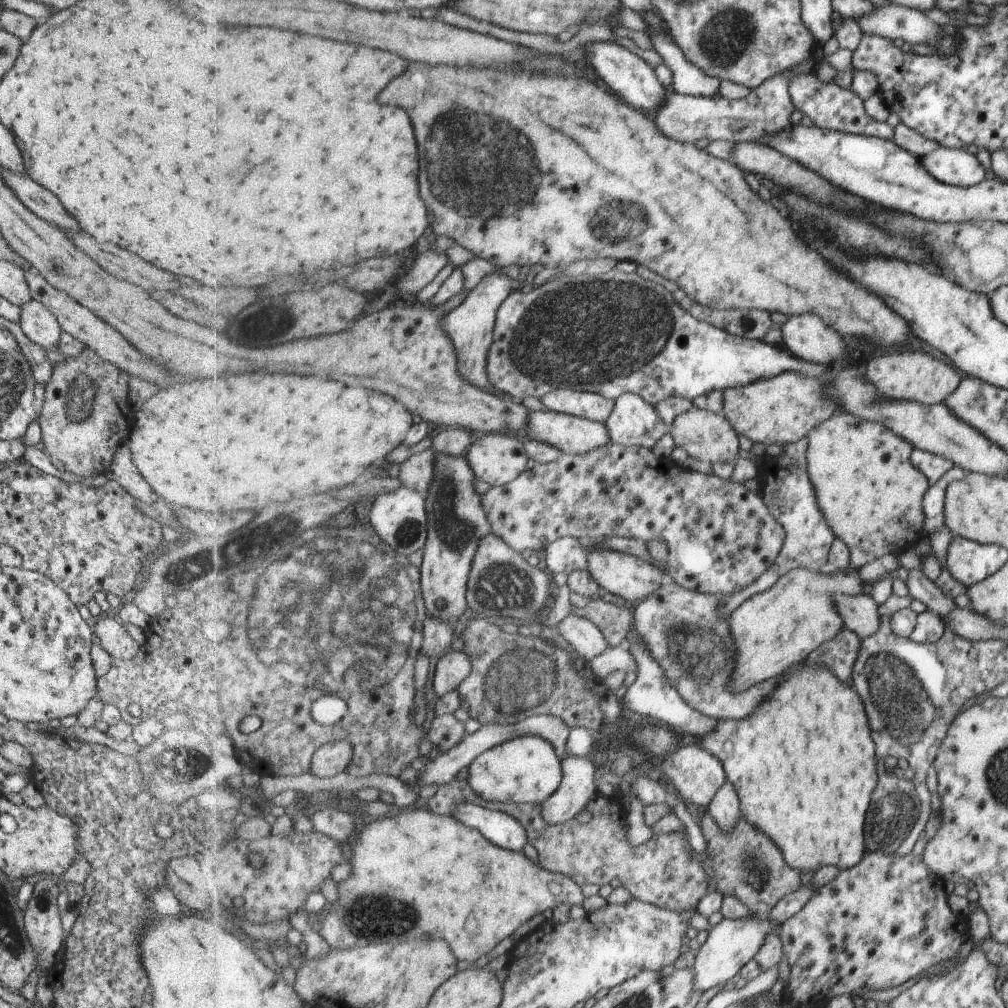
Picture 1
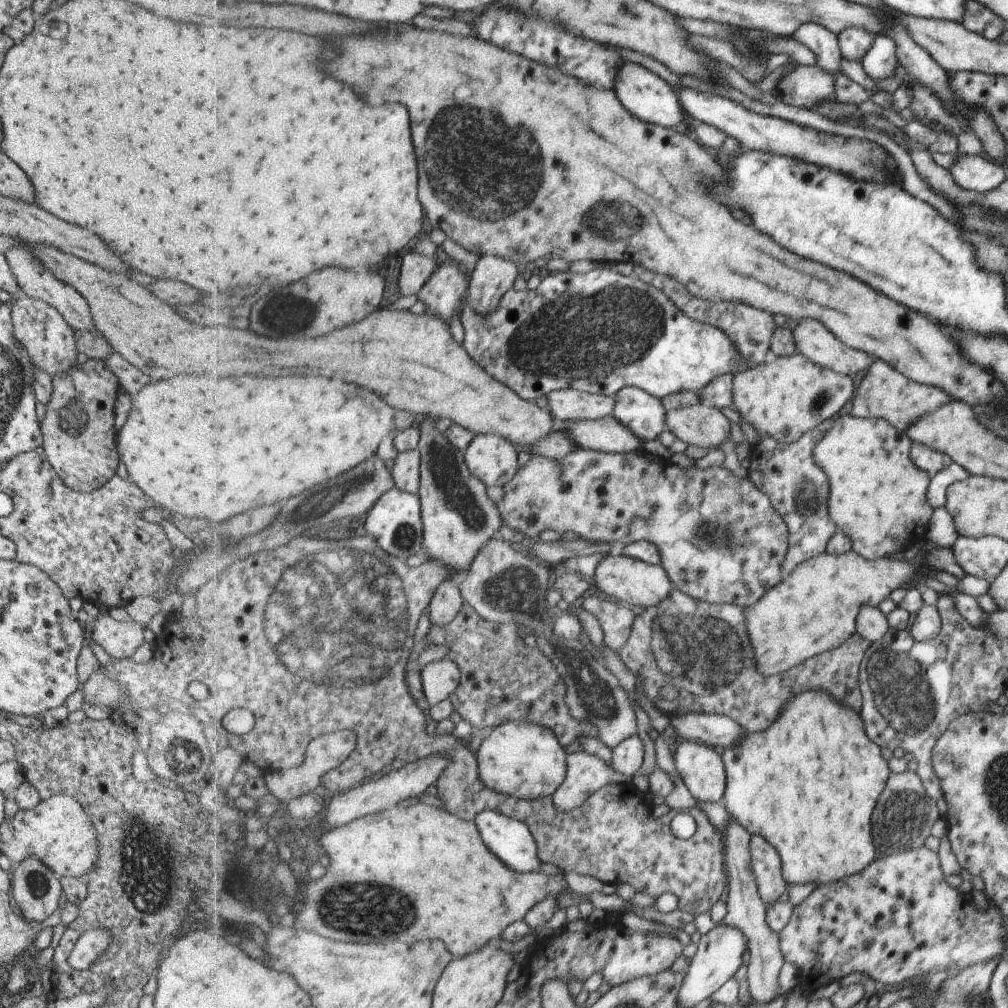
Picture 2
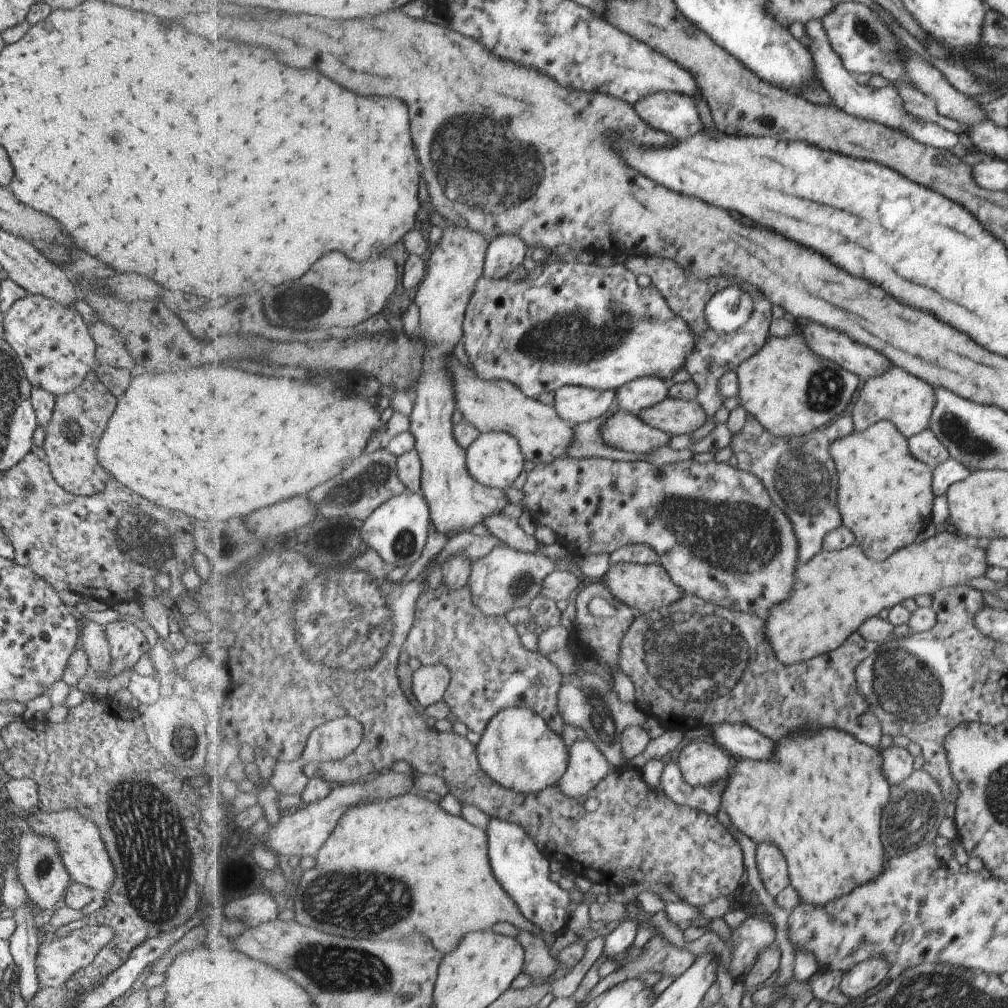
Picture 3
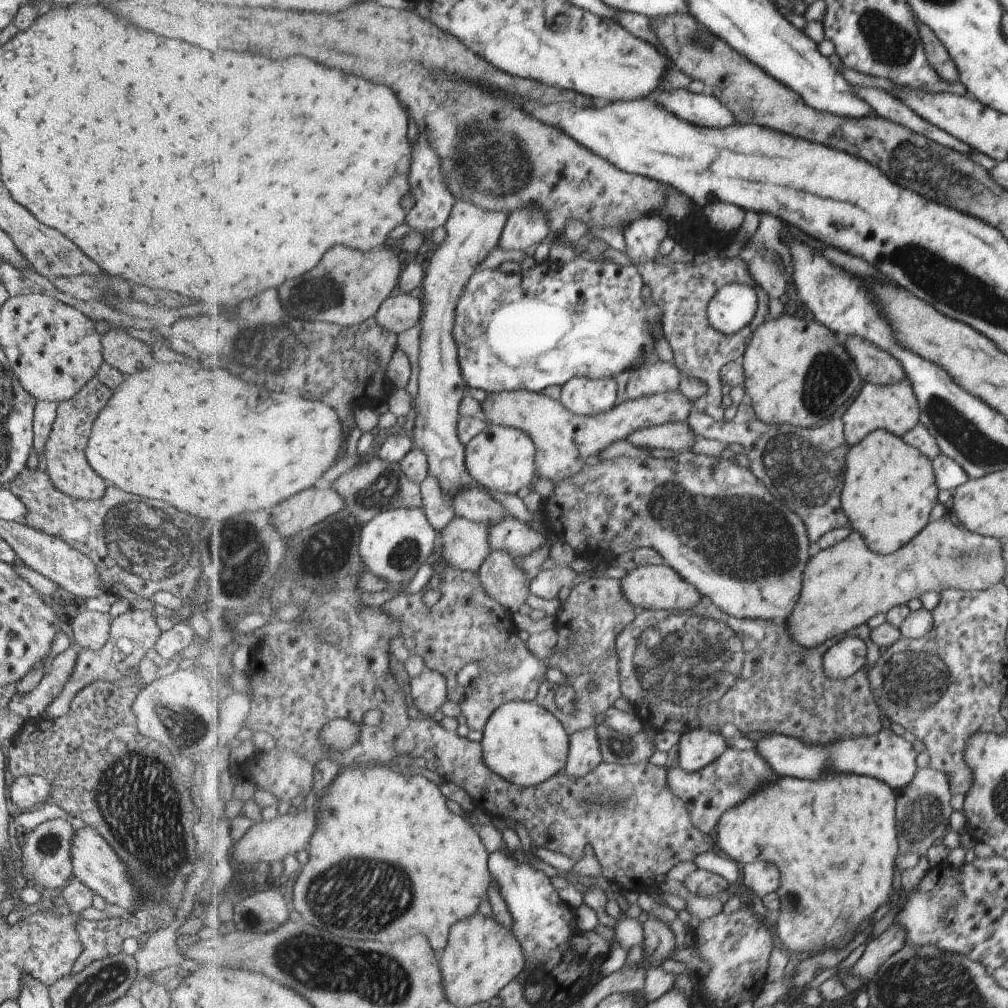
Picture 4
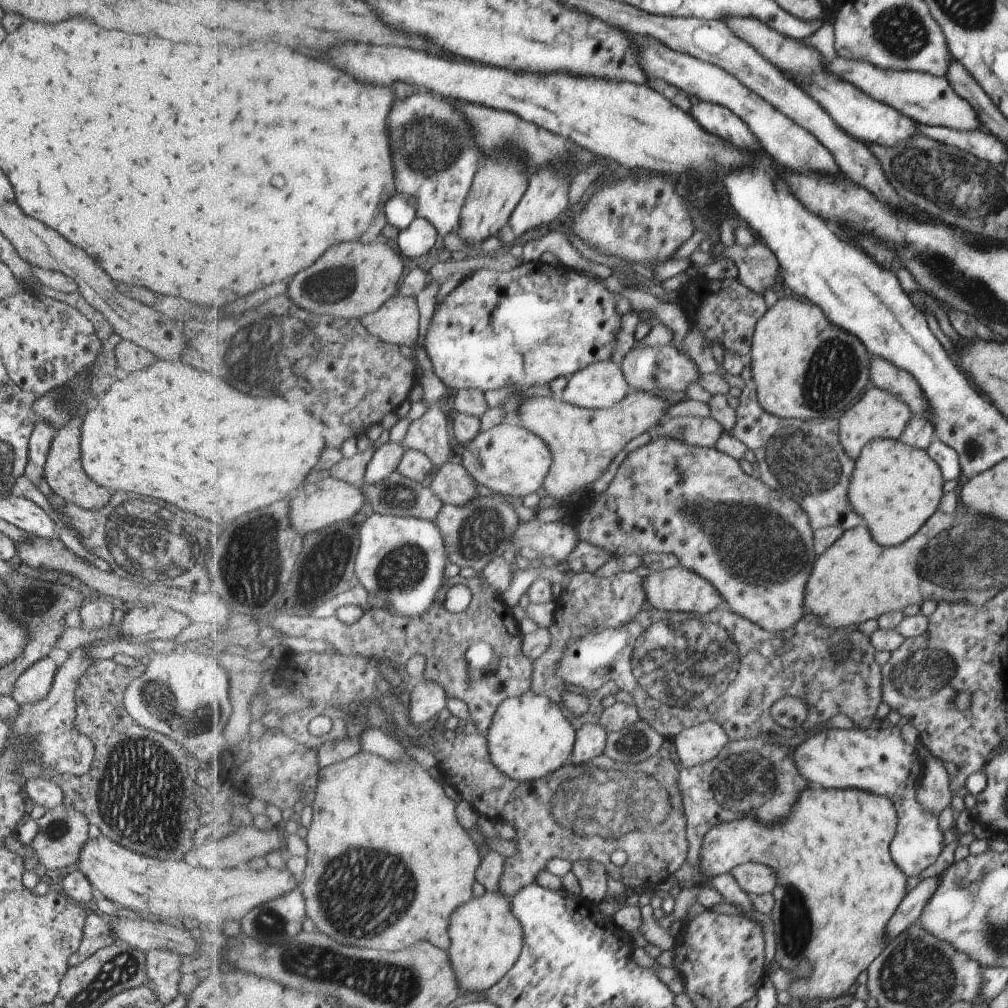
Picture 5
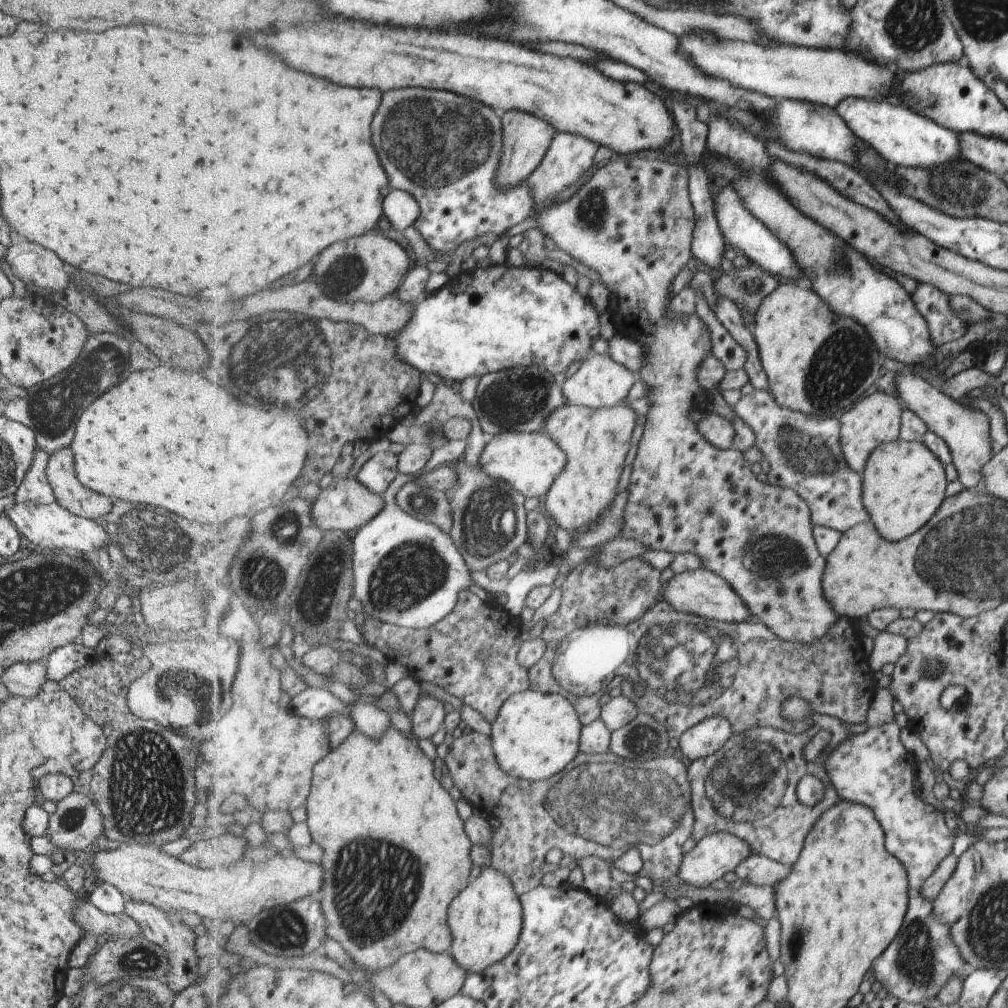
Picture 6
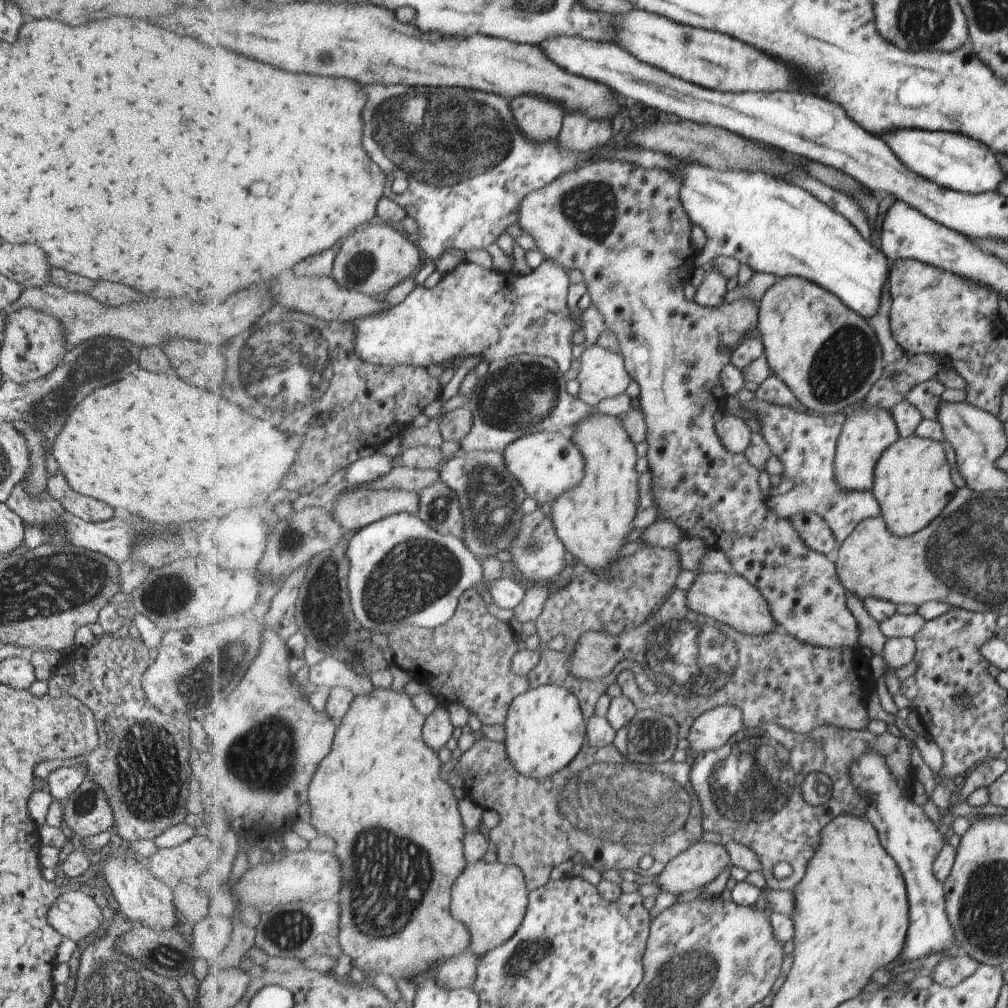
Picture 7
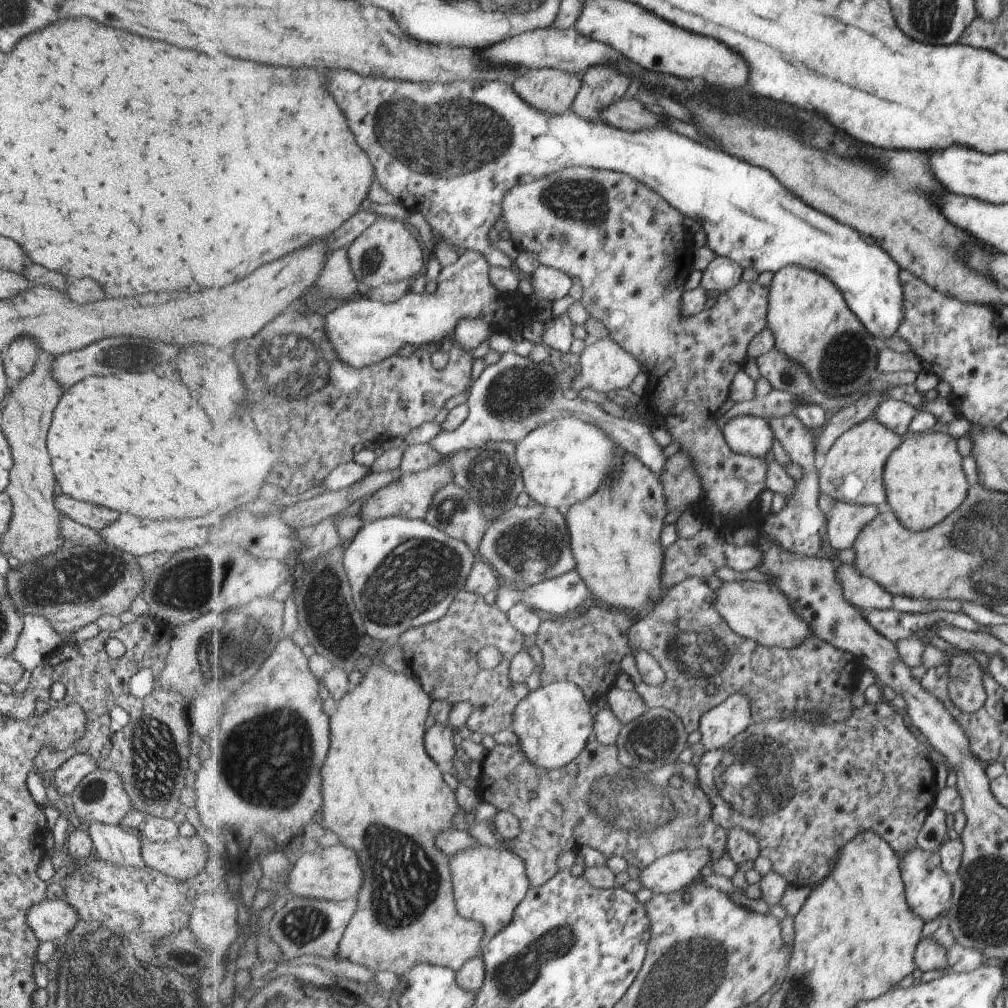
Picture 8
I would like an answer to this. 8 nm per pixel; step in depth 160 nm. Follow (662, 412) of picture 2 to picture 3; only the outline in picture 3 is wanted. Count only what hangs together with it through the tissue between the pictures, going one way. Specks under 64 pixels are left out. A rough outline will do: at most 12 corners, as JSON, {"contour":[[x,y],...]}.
{"contour":[[641,377],[617,390],[618,406],[640,416],[669,398],[671,383]]}

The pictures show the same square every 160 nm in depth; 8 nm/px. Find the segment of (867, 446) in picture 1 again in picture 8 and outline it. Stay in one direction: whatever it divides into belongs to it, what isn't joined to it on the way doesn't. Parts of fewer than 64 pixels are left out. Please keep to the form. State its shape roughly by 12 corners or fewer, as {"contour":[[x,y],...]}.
{"contour":[[947,433],[908,434],[887,458],[886,508],[908,530],[964,502]]}

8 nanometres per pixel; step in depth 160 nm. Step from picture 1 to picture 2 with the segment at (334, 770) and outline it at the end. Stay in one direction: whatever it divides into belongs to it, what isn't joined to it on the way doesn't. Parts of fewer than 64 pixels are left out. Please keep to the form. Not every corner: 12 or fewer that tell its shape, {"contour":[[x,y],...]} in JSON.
{"contour":[[351,729],[307,744],[298,767],[263,776],[282,803],[313,793],[357,748]]}

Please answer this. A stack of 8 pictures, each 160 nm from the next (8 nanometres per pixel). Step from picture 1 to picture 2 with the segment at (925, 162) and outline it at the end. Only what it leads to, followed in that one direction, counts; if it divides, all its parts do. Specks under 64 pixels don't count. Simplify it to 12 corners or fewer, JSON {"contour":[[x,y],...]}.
{"contour":[[957,154],[946,170],[959,188],[981,194],[1005,180],[1001,164]]}

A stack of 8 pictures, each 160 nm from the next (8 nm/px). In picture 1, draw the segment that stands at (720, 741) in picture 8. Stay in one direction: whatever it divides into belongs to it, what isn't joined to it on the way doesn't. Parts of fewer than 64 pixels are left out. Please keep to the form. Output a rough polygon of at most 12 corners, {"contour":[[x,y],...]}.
{"contour":[[697,743],[660,762],[657,776],[708,807],[726,767]]}

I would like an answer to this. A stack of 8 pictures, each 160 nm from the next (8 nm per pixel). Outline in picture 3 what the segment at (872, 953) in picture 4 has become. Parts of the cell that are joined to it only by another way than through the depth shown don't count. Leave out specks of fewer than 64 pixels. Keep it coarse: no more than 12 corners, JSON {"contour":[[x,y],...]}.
{"contour":[[880,957],[863,961],[844,975],[839,990],[859,998],[891,971]]}

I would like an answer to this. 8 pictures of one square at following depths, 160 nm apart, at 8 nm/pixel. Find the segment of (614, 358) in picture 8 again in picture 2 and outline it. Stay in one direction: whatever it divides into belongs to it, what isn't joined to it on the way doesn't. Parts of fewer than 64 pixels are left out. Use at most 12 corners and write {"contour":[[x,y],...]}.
{"contour":[[579,389],[547,396],[556,422],[614,414],[616,397]]}

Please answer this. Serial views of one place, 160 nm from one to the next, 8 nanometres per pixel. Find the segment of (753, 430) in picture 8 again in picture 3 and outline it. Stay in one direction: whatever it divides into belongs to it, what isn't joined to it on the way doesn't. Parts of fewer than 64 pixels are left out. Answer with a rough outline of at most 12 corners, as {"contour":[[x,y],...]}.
{"contour":[[623,410],[602,424],[613,448],[669,446],[671,434]]}

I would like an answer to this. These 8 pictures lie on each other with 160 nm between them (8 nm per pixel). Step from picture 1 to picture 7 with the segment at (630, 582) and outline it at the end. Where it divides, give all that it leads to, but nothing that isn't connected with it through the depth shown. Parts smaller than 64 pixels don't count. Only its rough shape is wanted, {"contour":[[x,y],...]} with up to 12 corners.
{"contour":[[735,572],[695,573],[692,611],[745,634],[781,631],[760,589]]}

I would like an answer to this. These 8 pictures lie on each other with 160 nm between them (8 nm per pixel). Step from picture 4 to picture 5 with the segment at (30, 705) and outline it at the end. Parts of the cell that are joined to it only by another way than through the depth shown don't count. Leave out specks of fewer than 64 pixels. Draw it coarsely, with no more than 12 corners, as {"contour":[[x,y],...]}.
{"contour":[[40,658],[18,676],[9,695],[18,705],[43,700],[56,670]]}

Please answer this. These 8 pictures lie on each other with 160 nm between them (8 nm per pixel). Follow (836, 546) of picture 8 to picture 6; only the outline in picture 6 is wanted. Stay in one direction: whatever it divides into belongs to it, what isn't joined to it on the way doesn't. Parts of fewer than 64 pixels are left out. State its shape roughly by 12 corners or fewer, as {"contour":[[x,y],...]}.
{"contour":[[768,390],[731,409],[755,432],[768,482],[814,525],[872,520],[841,420],[783,408]]}

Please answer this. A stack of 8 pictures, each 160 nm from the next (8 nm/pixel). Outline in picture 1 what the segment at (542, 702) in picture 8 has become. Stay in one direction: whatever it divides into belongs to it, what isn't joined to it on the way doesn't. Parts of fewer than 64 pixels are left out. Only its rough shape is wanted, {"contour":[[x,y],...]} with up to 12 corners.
{"contour":[[535,735],[497,745],[468,768],[491,802],[541,805],[562,759]]}

